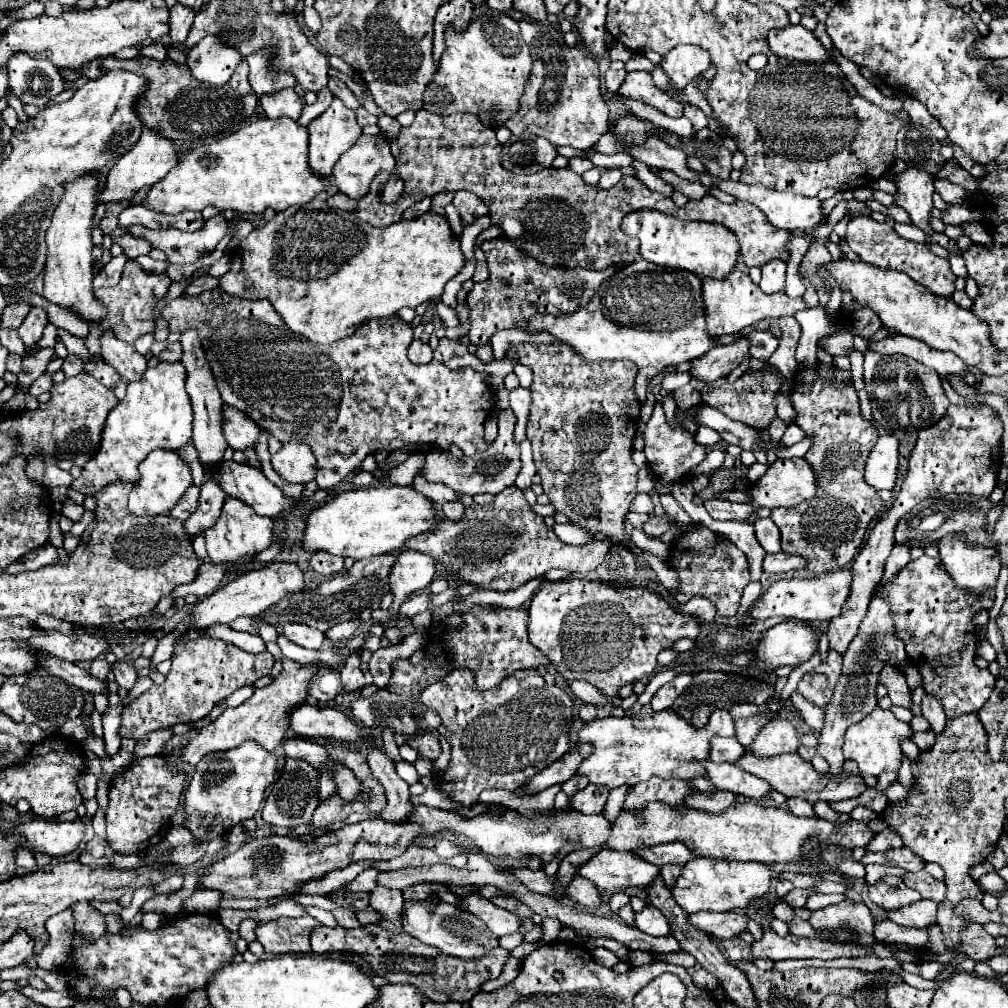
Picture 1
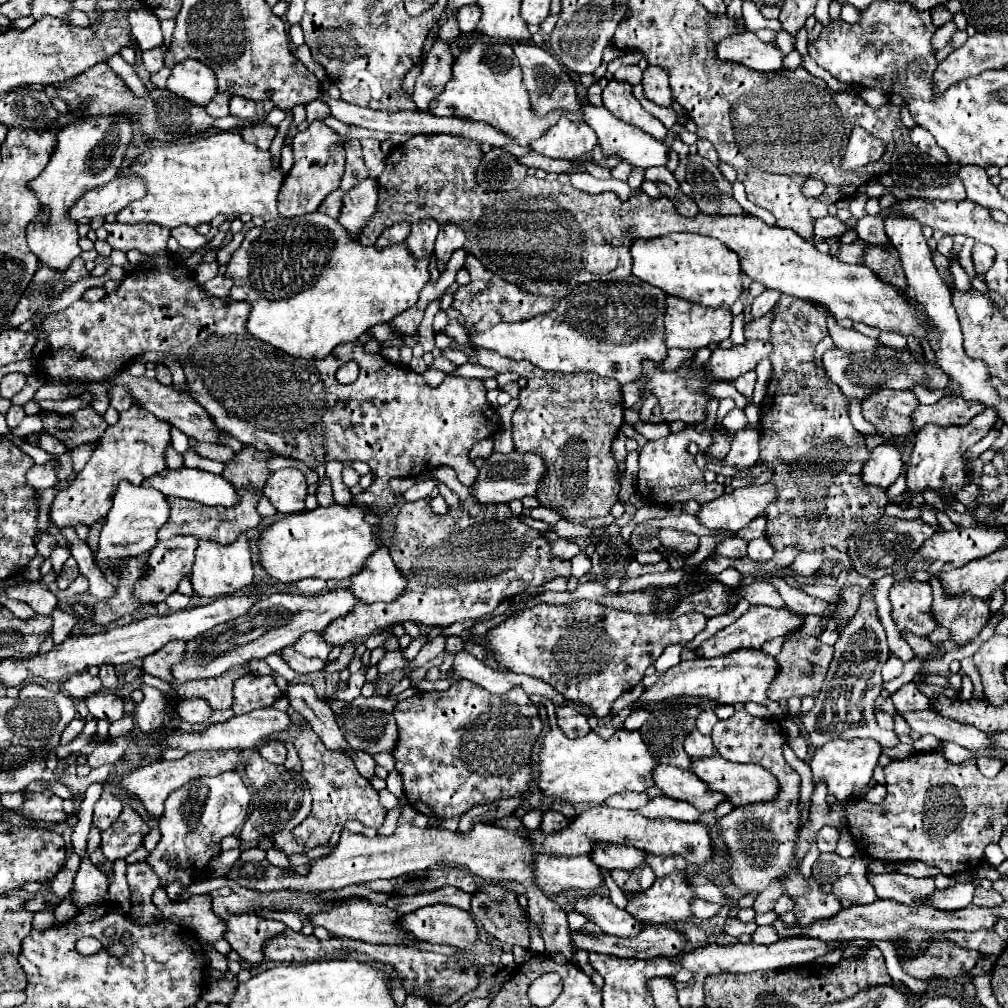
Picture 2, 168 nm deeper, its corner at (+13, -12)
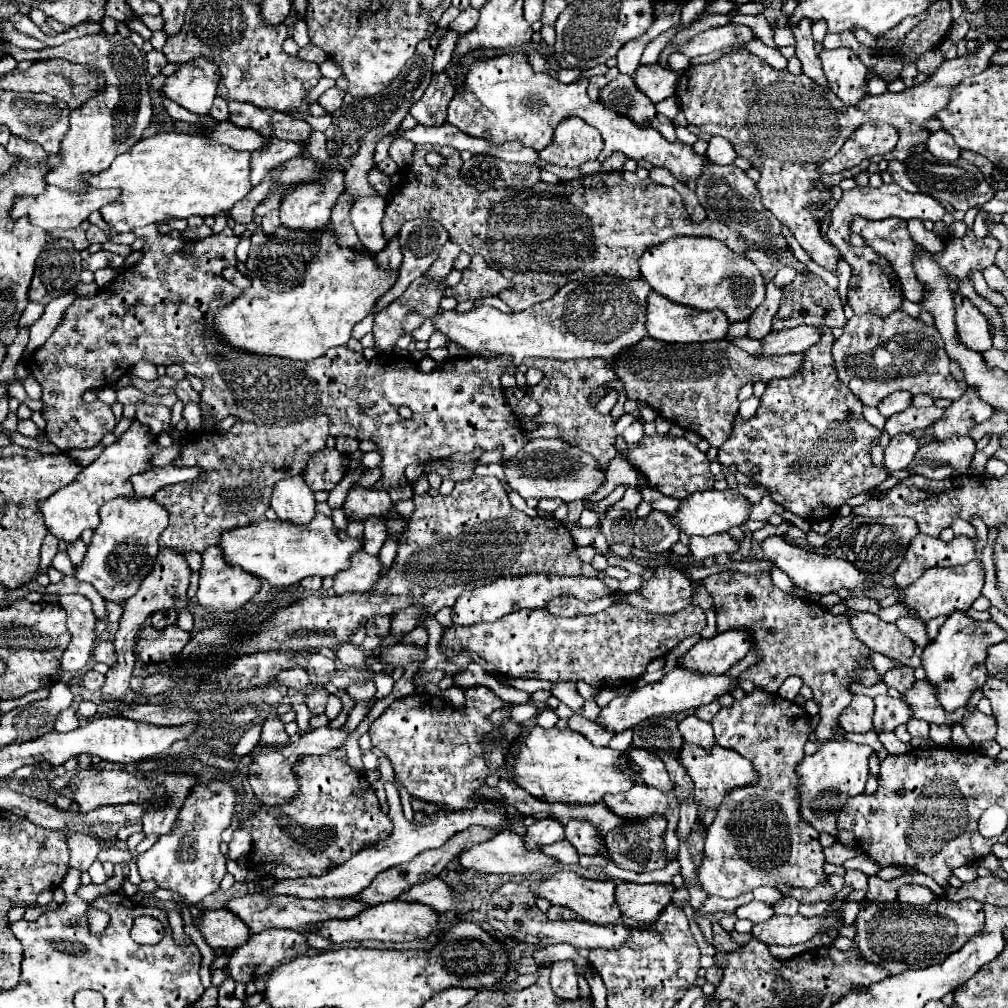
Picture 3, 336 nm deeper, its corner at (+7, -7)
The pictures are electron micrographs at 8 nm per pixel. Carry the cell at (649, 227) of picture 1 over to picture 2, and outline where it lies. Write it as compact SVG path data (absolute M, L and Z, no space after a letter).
M668 234L648 242L632 244L634 270L632 274L650 286L662 288L668 296L702 304L708 308L732 306L742 294L742 268L732 250L722 242L698 234Z

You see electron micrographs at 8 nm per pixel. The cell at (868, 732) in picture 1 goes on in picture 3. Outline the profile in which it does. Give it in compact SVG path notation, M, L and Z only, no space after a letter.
M826 741L814 755L808 755L798 765L800 775L800 805L802 817L818 831L836 835L836 817L846 803L846 799L864 791L864 785L870 775L868 759L872 755L872 747L858 745L852 741Z

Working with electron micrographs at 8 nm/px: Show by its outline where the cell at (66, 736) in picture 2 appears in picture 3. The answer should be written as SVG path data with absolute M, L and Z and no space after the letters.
M66 709L60 713L60 717L56 719L56 729L58 731L70 731L70 729L76 729L80 725L80 719L78 719L78 713L74 709Z

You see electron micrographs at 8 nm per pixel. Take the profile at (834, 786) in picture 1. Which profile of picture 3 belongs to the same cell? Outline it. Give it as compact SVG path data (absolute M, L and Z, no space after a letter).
M686 743L680 753L680 763L686 767L688 775L694 781L694 795L696 795L696 801L700 803L700 809L718 807L720 801L726 799L726 793L730 793L730 789L742 789L758 781L758 771L750 761L746 761L740 753L734 753L720 745L714 745L710 751L706 751L698 745Z

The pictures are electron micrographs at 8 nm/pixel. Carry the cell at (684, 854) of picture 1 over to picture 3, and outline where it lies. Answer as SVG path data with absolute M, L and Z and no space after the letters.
M570 819L566 823L566 841L570 841L582 855L600 855L600 849L606 847L606 843L598 845L598 841L604 841L598 833L598 827L590 821L578 819Z

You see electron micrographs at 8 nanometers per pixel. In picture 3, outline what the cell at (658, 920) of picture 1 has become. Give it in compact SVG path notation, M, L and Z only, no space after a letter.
M558 871L546 881L542 881L538 895L546 897L552 905L562 905L562 907L576 911L576 915L582 917L584 921L590 921L596 925L612 925L622 917L622 911L618 909L618 903L614 897L614 889L616 889L616 883L612 879L610 881L590 881L590 879L576 875L574 871Z

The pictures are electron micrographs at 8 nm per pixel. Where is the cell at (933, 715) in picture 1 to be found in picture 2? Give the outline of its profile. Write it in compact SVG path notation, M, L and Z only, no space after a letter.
M908 682L902 688L898 688L892 694L892 702L894 702L898 712L904 712L904 710L926 710L930 706L930 698L924 696L918 690L916 682Z

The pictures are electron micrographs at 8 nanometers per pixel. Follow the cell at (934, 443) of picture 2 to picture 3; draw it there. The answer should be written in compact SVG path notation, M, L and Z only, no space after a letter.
M968 389L958 401L954 401L942 419L938 419L932 429L934 429L934 439L936 441L946 441L952 435L970 435L970 431L990 419L994 411L990 409L990 405L986 405L982 399L976 397L974 389Z

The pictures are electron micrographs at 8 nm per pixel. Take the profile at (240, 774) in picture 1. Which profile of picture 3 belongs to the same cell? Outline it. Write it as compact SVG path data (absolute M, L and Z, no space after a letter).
M212 779L208 783L196 785L186 797L174 829L162 835L146 853L142 853L136 861L140 877L156 881L158 887L176 891L186 897L190 905L200 903L206 895L214 893L220 887L226 871L226 859L220 853L222 831L230 827L232 817L236 815L238 791L220 779Z

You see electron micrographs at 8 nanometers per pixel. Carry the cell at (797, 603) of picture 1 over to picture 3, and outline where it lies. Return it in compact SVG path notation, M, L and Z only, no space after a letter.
M728 629L712 639L700 639L678 663L700 673L726 673L754 647L748 629Z

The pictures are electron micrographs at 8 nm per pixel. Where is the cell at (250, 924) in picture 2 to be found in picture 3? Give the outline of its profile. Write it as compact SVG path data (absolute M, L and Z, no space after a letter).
M216 909L216 911L206 911L202 919L194 921L194 925L202 931L204 939L214 947L240 947L244 941L248 941L250 927L240 919L230 913L230 909Z

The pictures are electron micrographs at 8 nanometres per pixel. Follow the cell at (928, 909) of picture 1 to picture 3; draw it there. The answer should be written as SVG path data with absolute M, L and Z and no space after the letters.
M840 909L828 911L816 917L804 915L774 915L766 923L756 923L752 935L766 945L798 945L810 941L818 933L828 933L828 929L840 931L844 927L844 919Z

